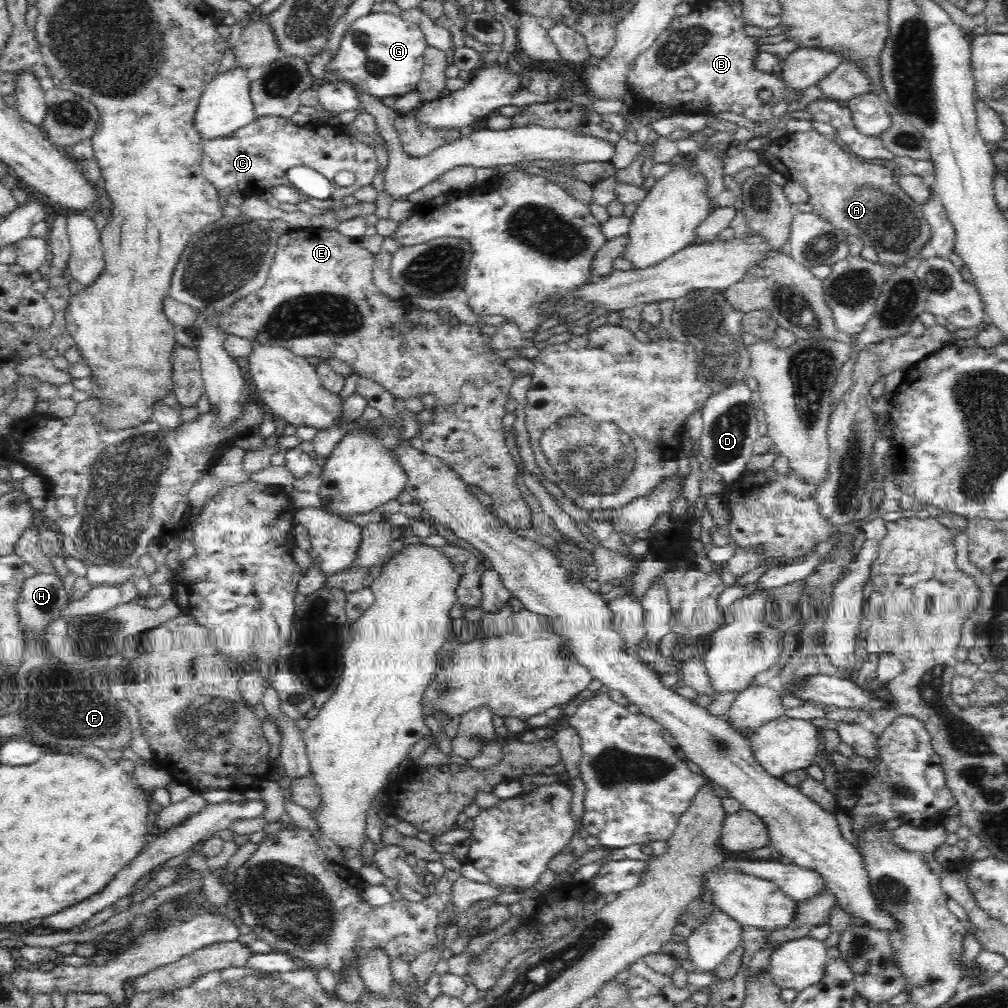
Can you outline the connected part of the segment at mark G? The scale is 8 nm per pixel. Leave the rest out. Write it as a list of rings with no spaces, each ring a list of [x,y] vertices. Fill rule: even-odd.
[[[370,12],[354,20],[343,34],[339,51],[326,65],[327,73],[339,77],[339,80],[344,78],[358,90],[378,98],[402,96],[410,90],[417,90],[427,46],[425,34],[417,24],[386,12]]]

